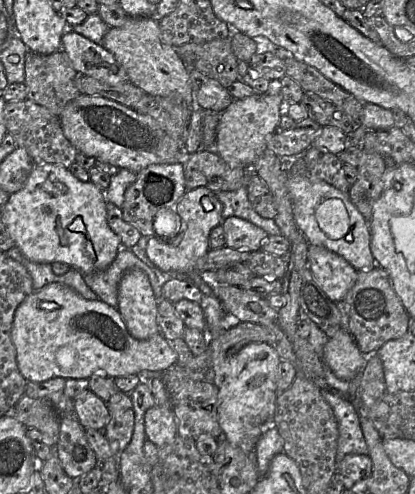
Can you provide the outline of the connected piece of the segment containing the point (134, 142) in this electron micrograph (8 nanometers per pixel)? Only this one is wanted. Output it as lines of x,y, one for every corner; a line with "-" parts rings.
79,95
66,105
59,119
78,152
120,169
138,173
151,165
183,163
190,155
184,143
171,137
151,116
101,96

